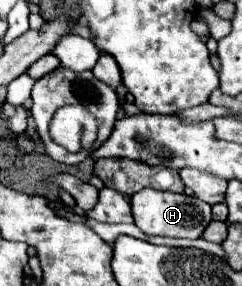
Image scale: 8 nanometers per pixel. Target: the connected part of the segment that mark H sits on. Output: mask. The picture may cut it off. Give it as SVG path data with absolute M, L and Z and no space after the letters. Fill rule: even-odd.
M144 188L130 198L130 204L132 204L136 226L148 236L198 238L212 220L208 204L188 194L174 194L174 192L160 192L154 188Z

